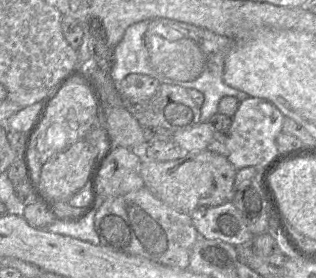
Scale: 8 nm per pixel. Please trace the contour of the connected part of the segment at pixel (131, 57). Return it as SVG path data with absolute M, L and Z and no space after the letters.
M167 18L149 19L134 23L127 28L122 40L115 46L115 63L111 70L115 85L113 85L112 91L116 95L120 95L119 84L129 74L144 74L157 79L162 84L179 85L186 89L196 89L204 95L200 121L207 123L218 112L218 104L223 97L233 96L239 102L250 97L245 92L230 87L223 80L225 58L233 47L233 44L234 41L226 36Z

